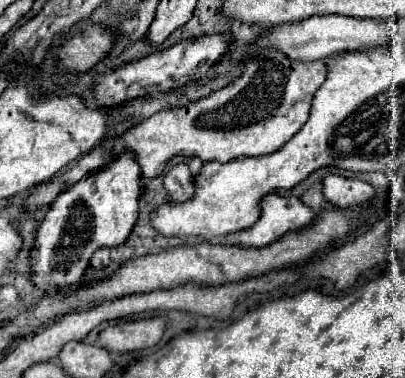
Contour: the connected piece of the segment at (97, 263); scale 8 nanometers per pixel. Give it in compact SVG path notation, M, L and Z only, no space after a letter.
M108 248L96 250L94 256L92 256L92 268L94 268L94 270L102 270L102 268L106 268L108 264L110 264L110 252L108 252Z

